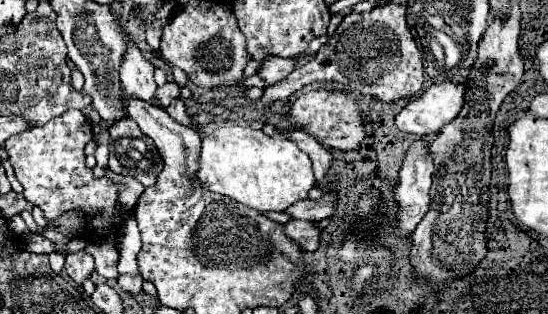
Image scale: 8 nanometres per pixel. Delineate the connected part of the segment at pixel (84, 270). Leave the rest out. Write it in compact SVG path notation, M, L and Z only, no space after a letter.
M87 251L69 253L65 259L65 271L77 285L81 285L85 277L93 273L93 257Z

